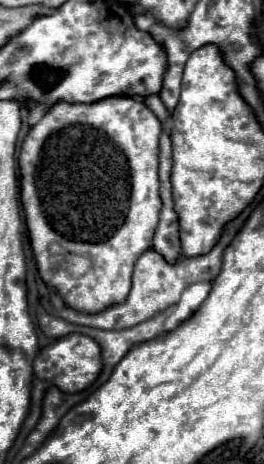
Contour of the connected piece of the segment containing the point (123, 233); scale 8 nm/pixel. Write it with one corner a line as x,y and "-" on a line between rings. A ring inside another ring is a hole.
113,95
95,103
57,101
27,133
21,153
21,203
31,233
31,247
37,269
47,285
53,285
65,305
81,313
99,313
109,305
123,303
131,289
131,271
135,259
151,247
159,211
159,135
161,121
145,103
125,95
-
51,241
59,241
65,249
79,255
91,255
95,265
83,277
71,277
67,263
59,255
47,251

